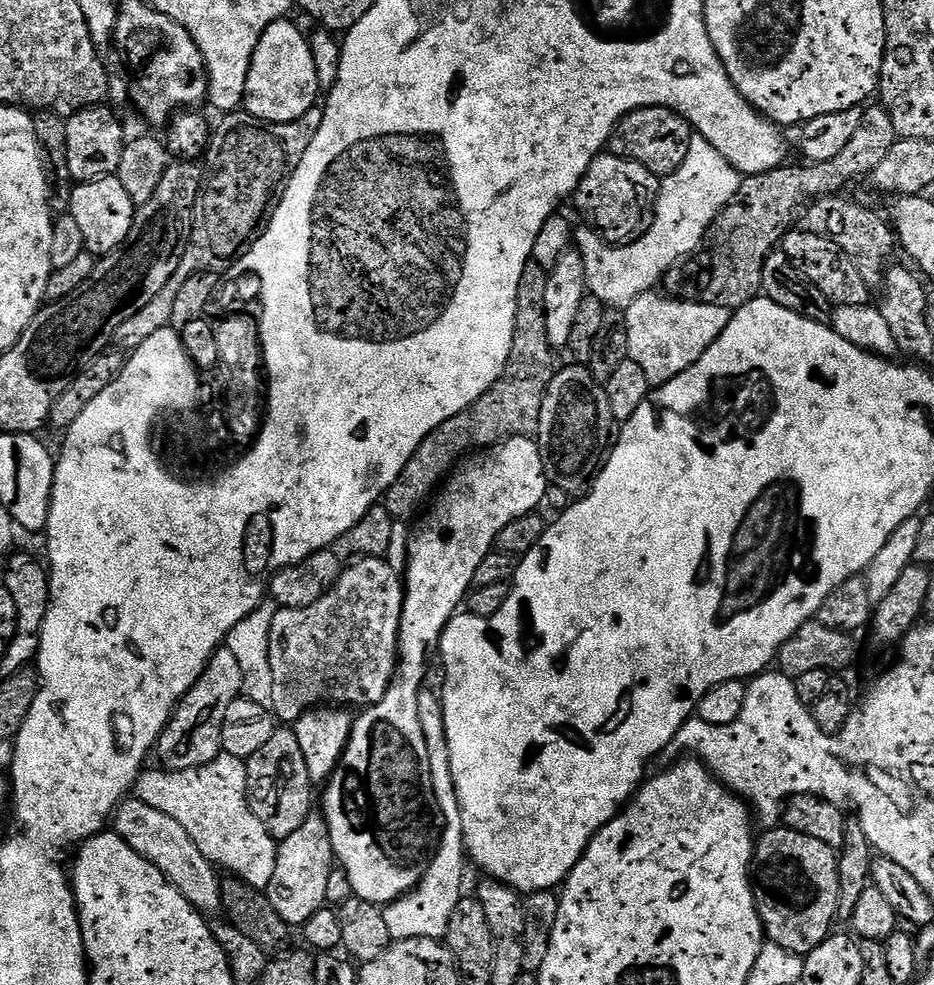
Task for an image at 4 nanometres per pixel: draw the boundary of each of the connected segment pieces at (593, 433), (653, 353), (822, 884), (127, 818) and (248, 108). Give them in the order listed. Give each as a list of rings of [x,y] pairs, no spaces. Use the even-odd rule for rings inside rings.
[[[571,367],[561,372],[559,369],[546,390],[538,443],[549,485],[569,492],[572,498],[579,498],[591,490],[592,481],[604,467],[618,425],[610,411],[610,398],[606,398],[603,383],[596,381],[587,367]]]
[[[656,290],[644,292],[624,312],[626,335],[629,338],[628,359],[642,366],[649,385],[659,386],[670,382],[694,366],[694,362],[698,362],[698,358],[702,358],[702,354],[714,346],[722,330],[726,330],[731,322],[732,313],[733,309],[703,304],[698,299],[673,298]]]
[[[783,826],[769,828],[764,837],[755,841],[752,850],[752,893],[756,899],[756,909],[764,927],[764,935],[771,943],[782,946],[782,950],[805,957],[810,954],[833,931],[832,923],[838,920],[838,852],[826,846],[826,842],[818,842],[818,838],[810,838],[806,834],[798,834],[798,830],[790,830]]]
[[[128,798],[116,809],[115,820],[114,831],[131,848],[138,850],[138,854],[142,854],[142,858],[146,858],[154,866],[158,866],[158,870],[162,870],[162,874],[166,874],[166,878],[178,889],[182,898],[186,898],[186,902],[190,902],[197,910],[205,914],[216,911],[219,913],[223,909],[224,899],[220,889],[221,873],[216,865],[205,858],[202,850],[198,850],[198,846],[194,846],[190,834],[186,834],[186,830],[182,830],[182,826],[178,826],[178,822],[174,822],[174,818],[170,818],[170,814],[162,814],[162,810],[154,810],[154,806],[146,806],[146,802]]]
[[[276,20],[262,34],[246,78],[243,111],[268,124],[285,124],[302,118],[302,114],[317,107],[316,95],[322,92],[309,37],[303,36],[290,21]]]

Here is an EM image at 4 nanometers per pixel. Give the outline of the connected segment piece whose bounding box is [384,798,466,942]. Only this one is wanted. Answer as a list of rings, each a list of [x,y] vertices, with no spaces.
[[[452,798],[446,804],[446,831],[441,835],[440,847],[436,849],[436,857],[426,874],[420,879],[412,891],[400,896],[384,908],[386,926],[390,930],[392,941],[406,938],[434,938],[443,941],[448,934],[450,914],[454,914],[454,906],[465,895],[464,864],[466,865],[466,849],[464,847],[464,831],[462,830],[462,814],[458,802]]]

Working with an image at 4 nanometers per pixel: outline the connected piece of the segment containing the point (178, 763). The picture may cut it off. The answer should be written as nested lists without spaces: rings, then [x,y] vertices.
[[[226,646],[220,647],[169,718],[158,741],[159,763],[167,771],[181,772],[214,762],[222,751],[222,722],[226,722],[226,710],[230,710],[230,702],[241,699],[243,690],[242,670],[234,659],[234,653]]]

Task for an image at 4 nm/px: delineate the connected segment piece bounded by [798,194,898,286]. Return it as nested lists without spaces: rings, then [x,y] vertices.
[[[843,195],[821,196],[813,199],[811,203],[803,209],[799,217],[799,227],[810,234],[822,234],[829,236],[858,266],[858,274],[869,286],[880,286],[884,283],[884,273],[890,267],[888,259],[892,256],[892,251],[897,251],[898,237],[893,225],[887,219],[884,220],[876,212],[871,212],[868,208],[863,208],[860,204],[855,204],[852,200],[843,200]]]

